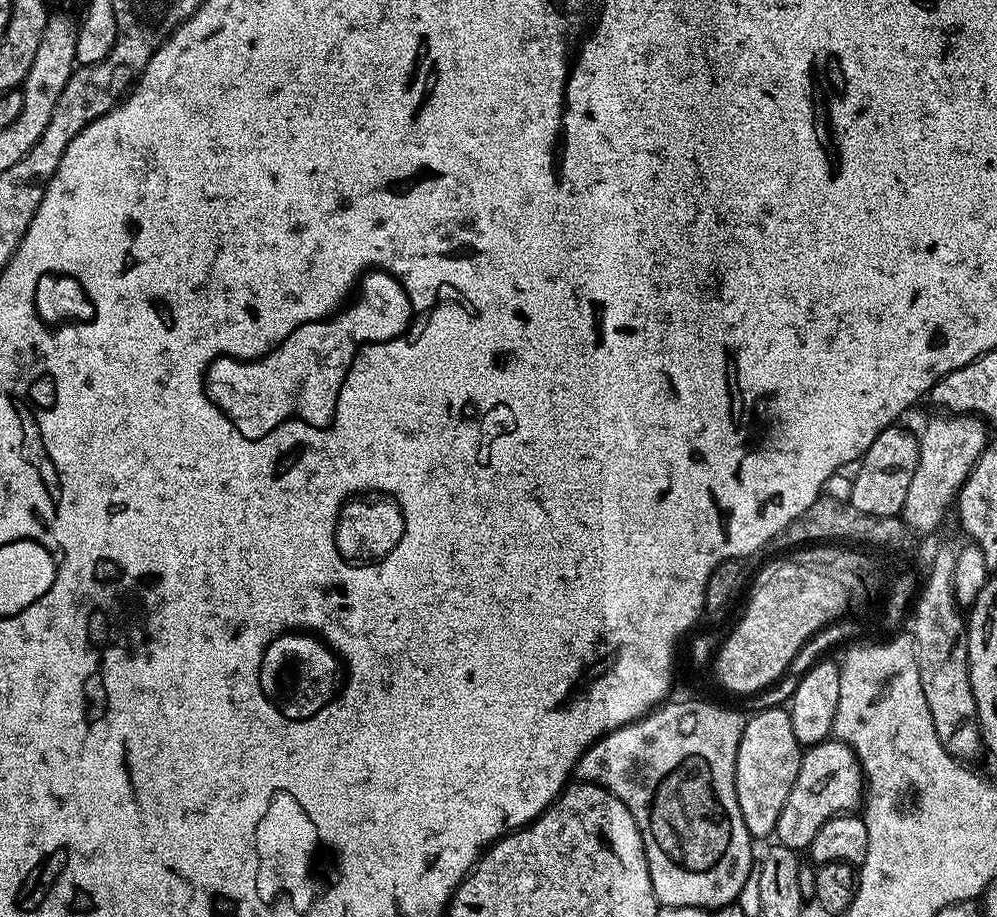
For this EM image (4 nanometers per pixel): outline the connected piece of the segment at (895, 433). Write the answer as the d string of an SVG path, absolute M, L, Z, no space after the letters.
M900 427L882 430L882 434L874 438L872 445L858 461L856 477L852 480L850 503L864 514L900 516L903 513L914 470L918 470L920 442L915 435L911 436L906 429Z

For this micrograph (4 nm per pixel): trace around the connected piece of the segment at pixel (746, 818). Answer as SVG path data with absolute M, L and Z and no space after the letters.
M787 707L764 708L745 719L736 759L736 797L742 822L746 822L746 830L753 838L771 837L775 833L778 814L782 814L790 790L794 790L801 755L802 746L798 738L794 738Z

